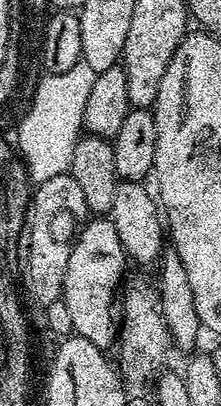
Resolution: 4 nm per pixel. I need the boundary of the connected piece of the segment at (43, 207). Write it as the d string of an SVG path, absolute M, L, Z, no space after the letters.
M71 173L50 177L50 181L42 181L31 192L17 243L19 286L25 296L28 294L39 305L53 303L63 296L66 265L70 265L72 244L76 241L82 221L87 220L89 215L81 186Z

